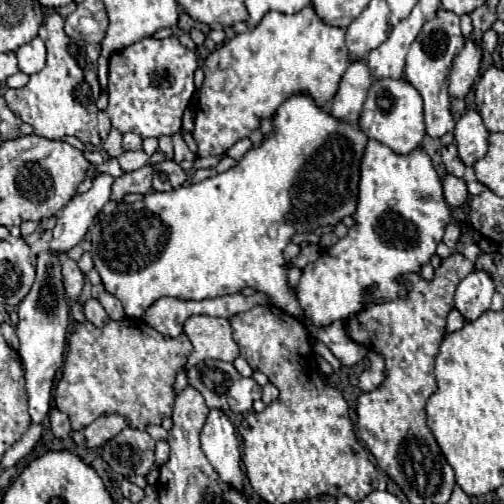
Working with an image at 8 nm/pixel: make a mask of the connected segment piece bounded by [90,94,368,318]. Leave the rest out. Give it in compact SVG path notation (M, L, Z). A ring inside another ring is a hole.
M296 94L284 100L272 124L272 134L264 138L258 148L250 148L230 170L172 192L150 192L132 204L120 202L112 214L100 218L90 228L94 268L104 288L122 302L128 318L142 318L150 304L162 296L206 300L236 294L246 286L266 292L272 304L286 314L294 318L302 316L302 308L288 288L282 250L294 234L314 232L322 226L334 228L346 216L354 216L360 160L368 136L364 136L356 124L336 120L324 112L308 94Z

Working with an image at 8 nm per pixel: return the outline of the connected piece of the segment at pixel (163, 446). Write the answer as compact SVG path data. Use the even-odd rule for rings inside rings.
M156 442L154 465L160 468L168 460L168 454L170 454L168 442Z

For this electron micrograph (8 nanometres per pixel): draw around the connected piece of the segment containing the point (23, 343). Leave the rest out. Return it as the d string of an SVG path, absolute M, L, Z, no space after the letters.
M42 252L38 254L38 266L36 266L36 280L32 284L30 294L20 302L18 308L18 326L16 334L20 340L20 358L24 368L24 390L28 396L28 414L32 418L32 424L40 424L46 420L50 412L50 396L52 396L52 384L58 368L64 362L66 352L66 336L68 336L68 304L66 294L62 286L62 274L60 274L60 258L56 254Z

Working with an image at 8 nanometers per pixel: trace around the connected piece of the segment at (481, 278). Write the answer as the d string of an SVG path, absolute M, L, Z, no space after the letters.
M474 270L458 284L454 302L466 320L474 320L490 308L492 294L494 294L492 276L488 276L488 272Z

